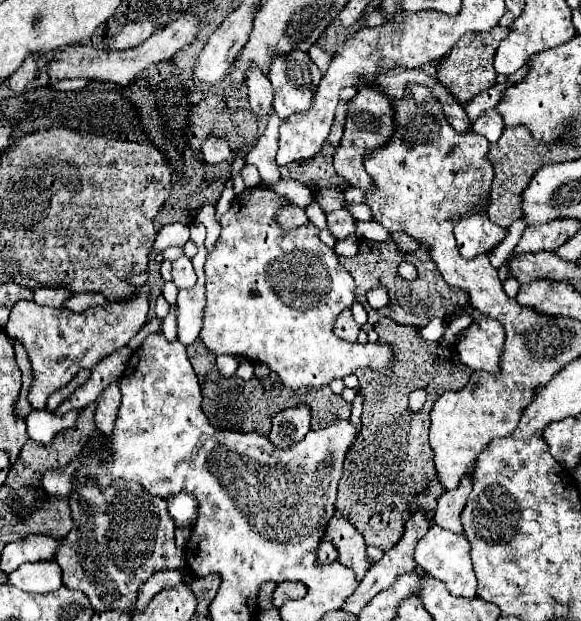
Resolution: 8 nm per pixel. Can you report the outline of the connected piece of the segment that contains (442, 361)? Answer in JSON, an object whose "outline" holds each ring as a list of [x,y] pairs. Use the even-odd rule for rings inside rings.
{"outline":[[[381,318],[375,324],[375,330],[379,342],[391,344],[397,358],[391,370],[357,370],[357,394],[363,396],[363,430],[345,458],[335,504],[363,534],[367,544],[385,552],[401,540],[405,518],[409,518],[417,506],[435,510],[437,498],[445,492],[441,482],[437,482],[433,450],[427,442],[429,410],[443,392],[465,388],[473,370],[461,364],[455,346],[441,346],[441,342],[429,344],[423,340],[419,334],[421,328]],[[417,388],[427,392],[427,402],[419,412],[413,412],[409,408],[409,394]]]}

